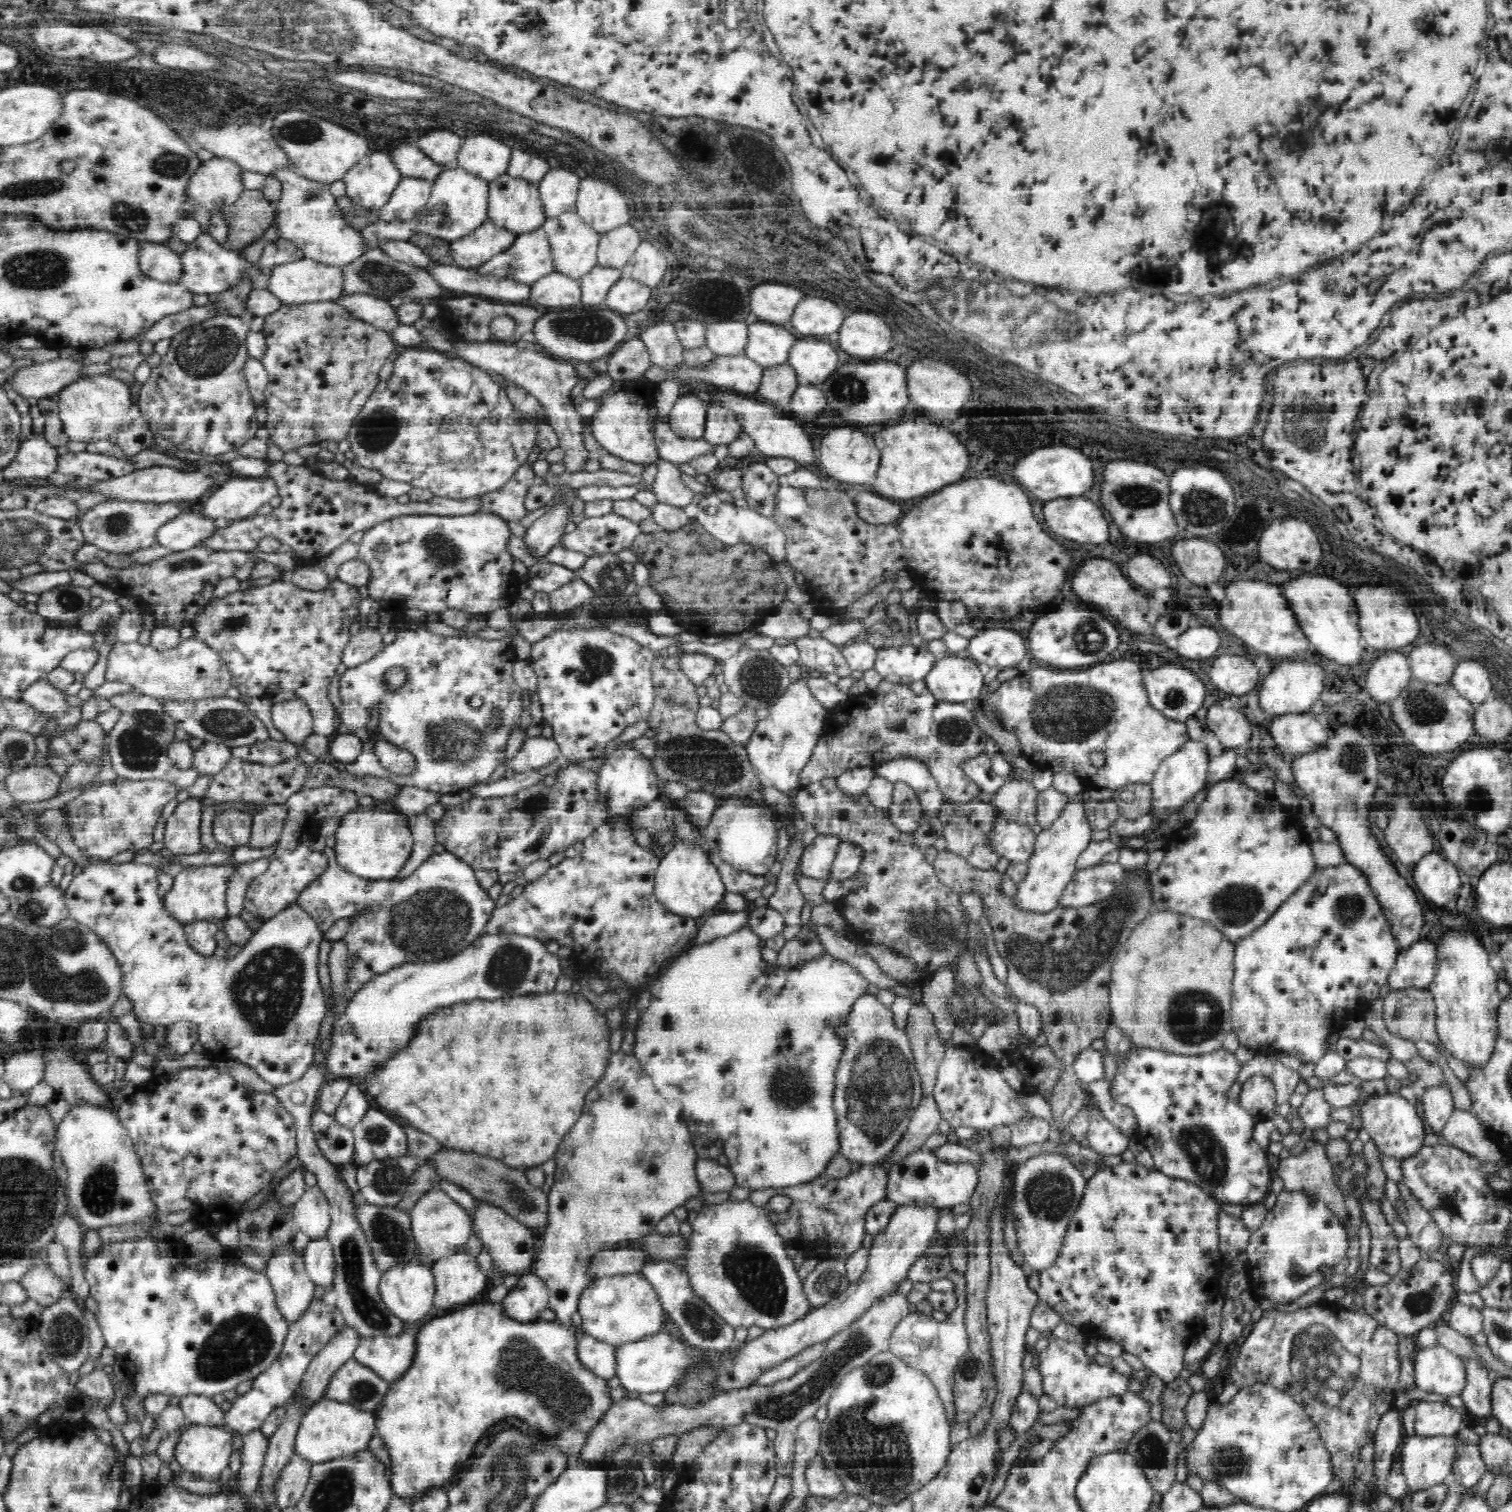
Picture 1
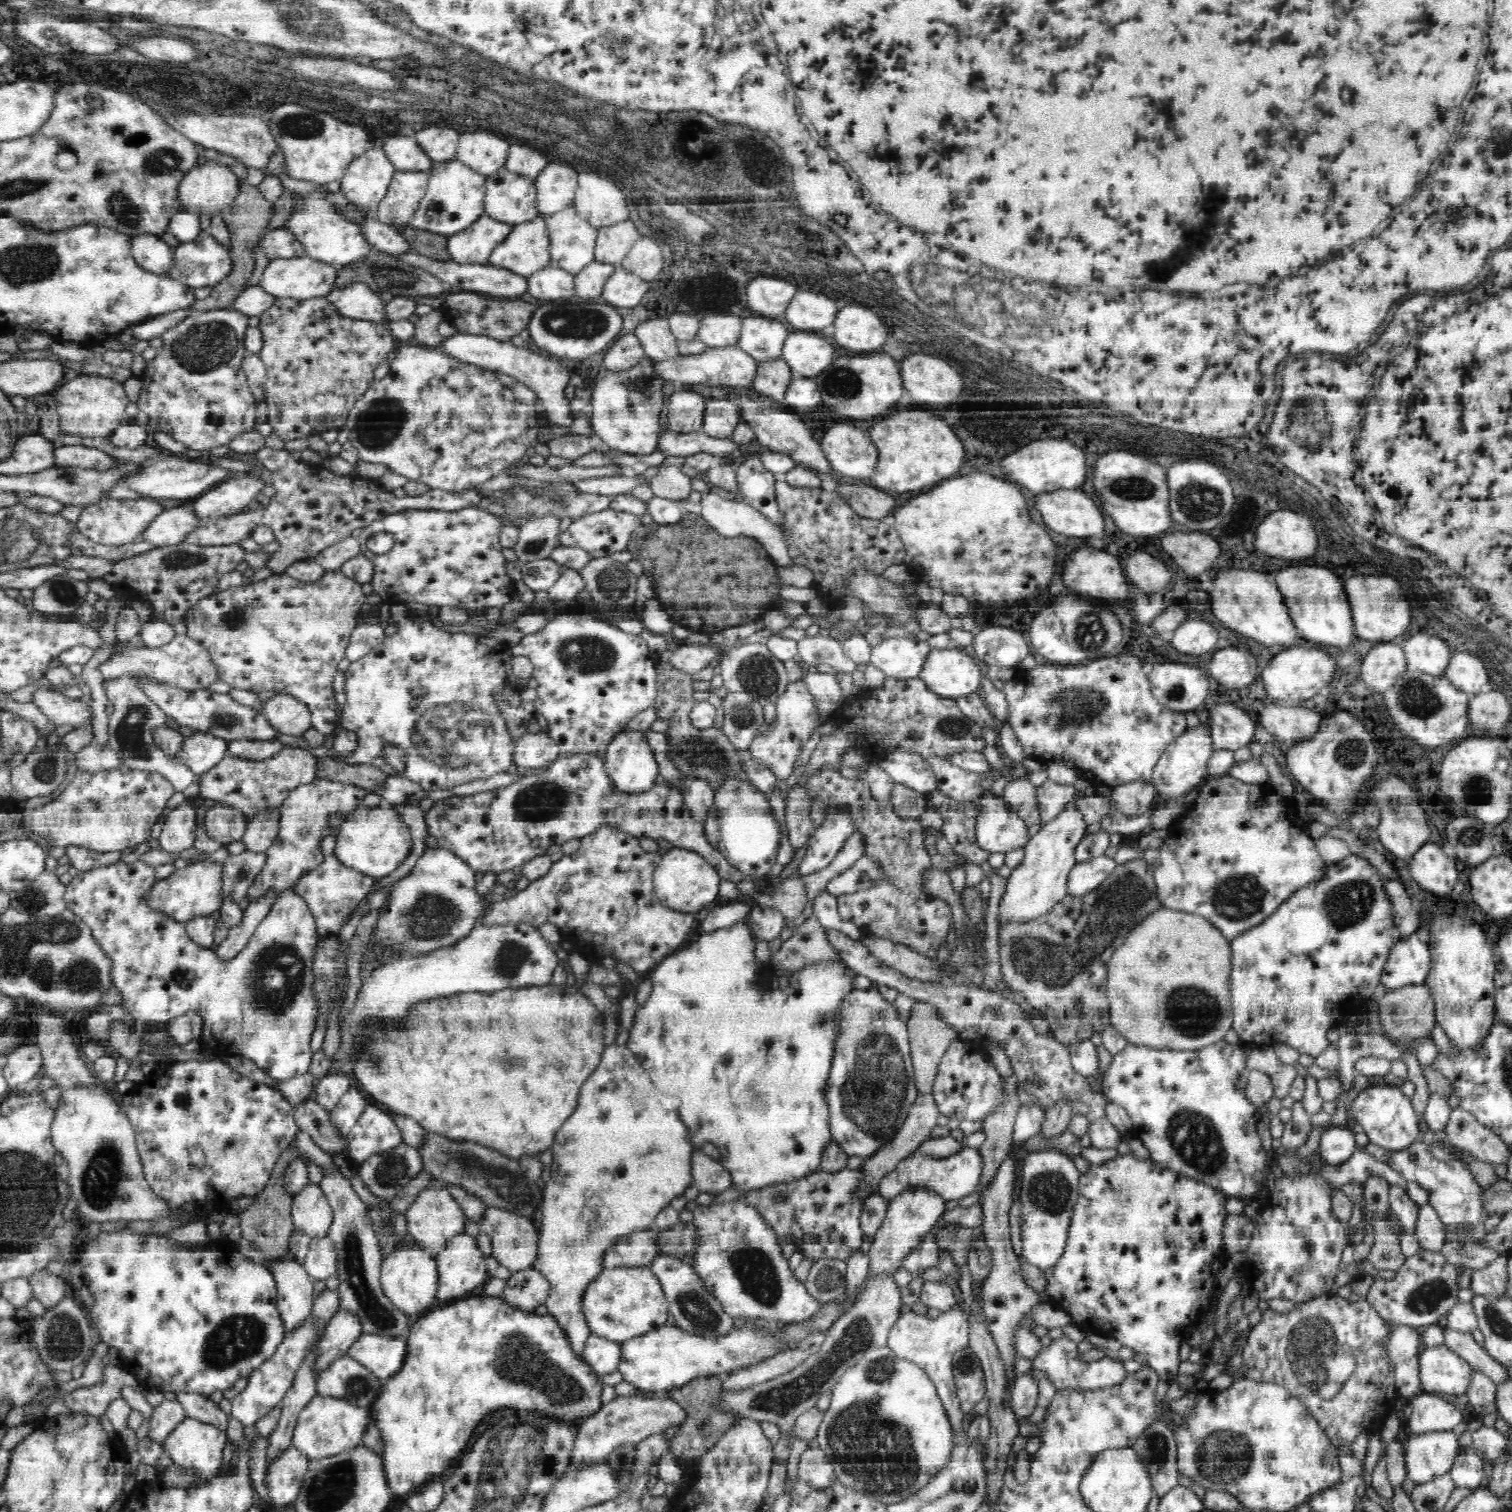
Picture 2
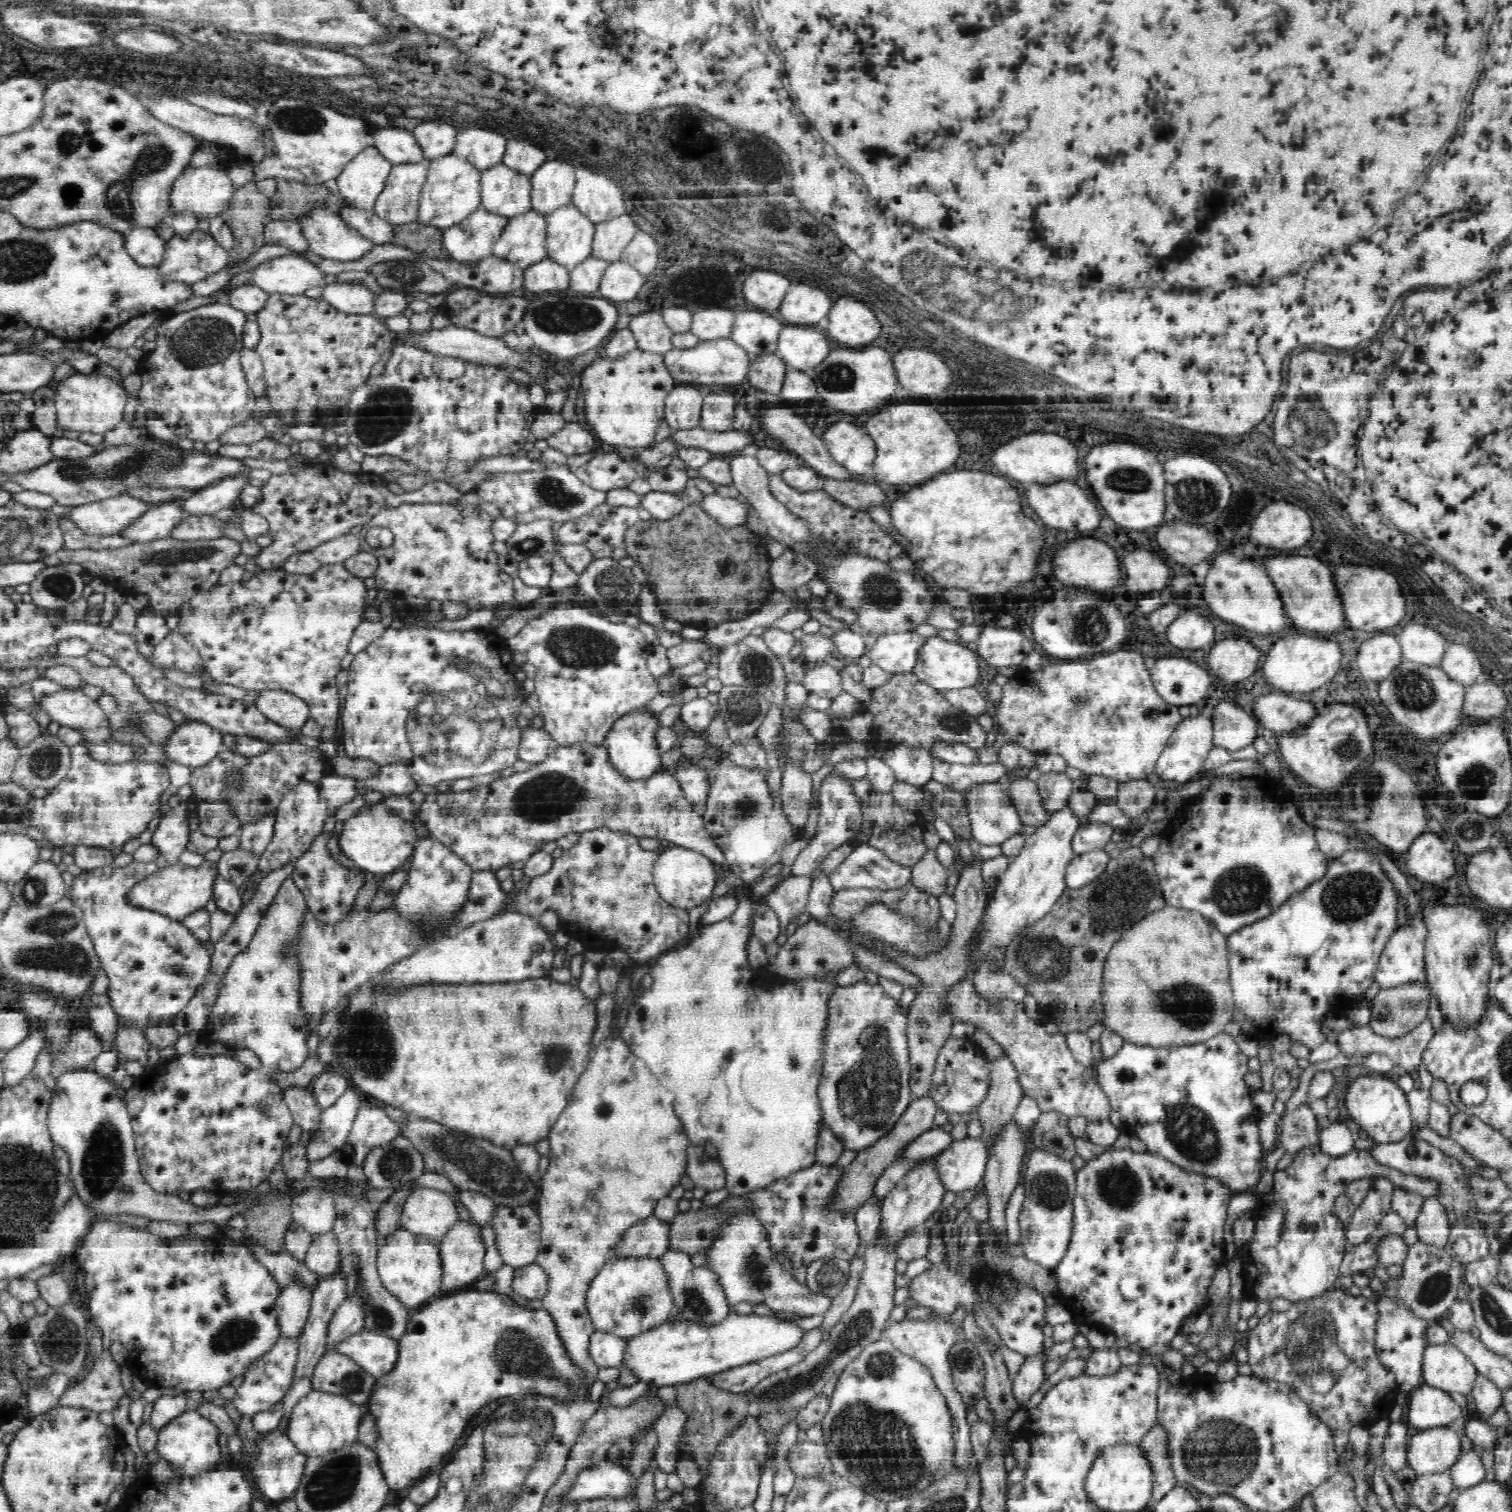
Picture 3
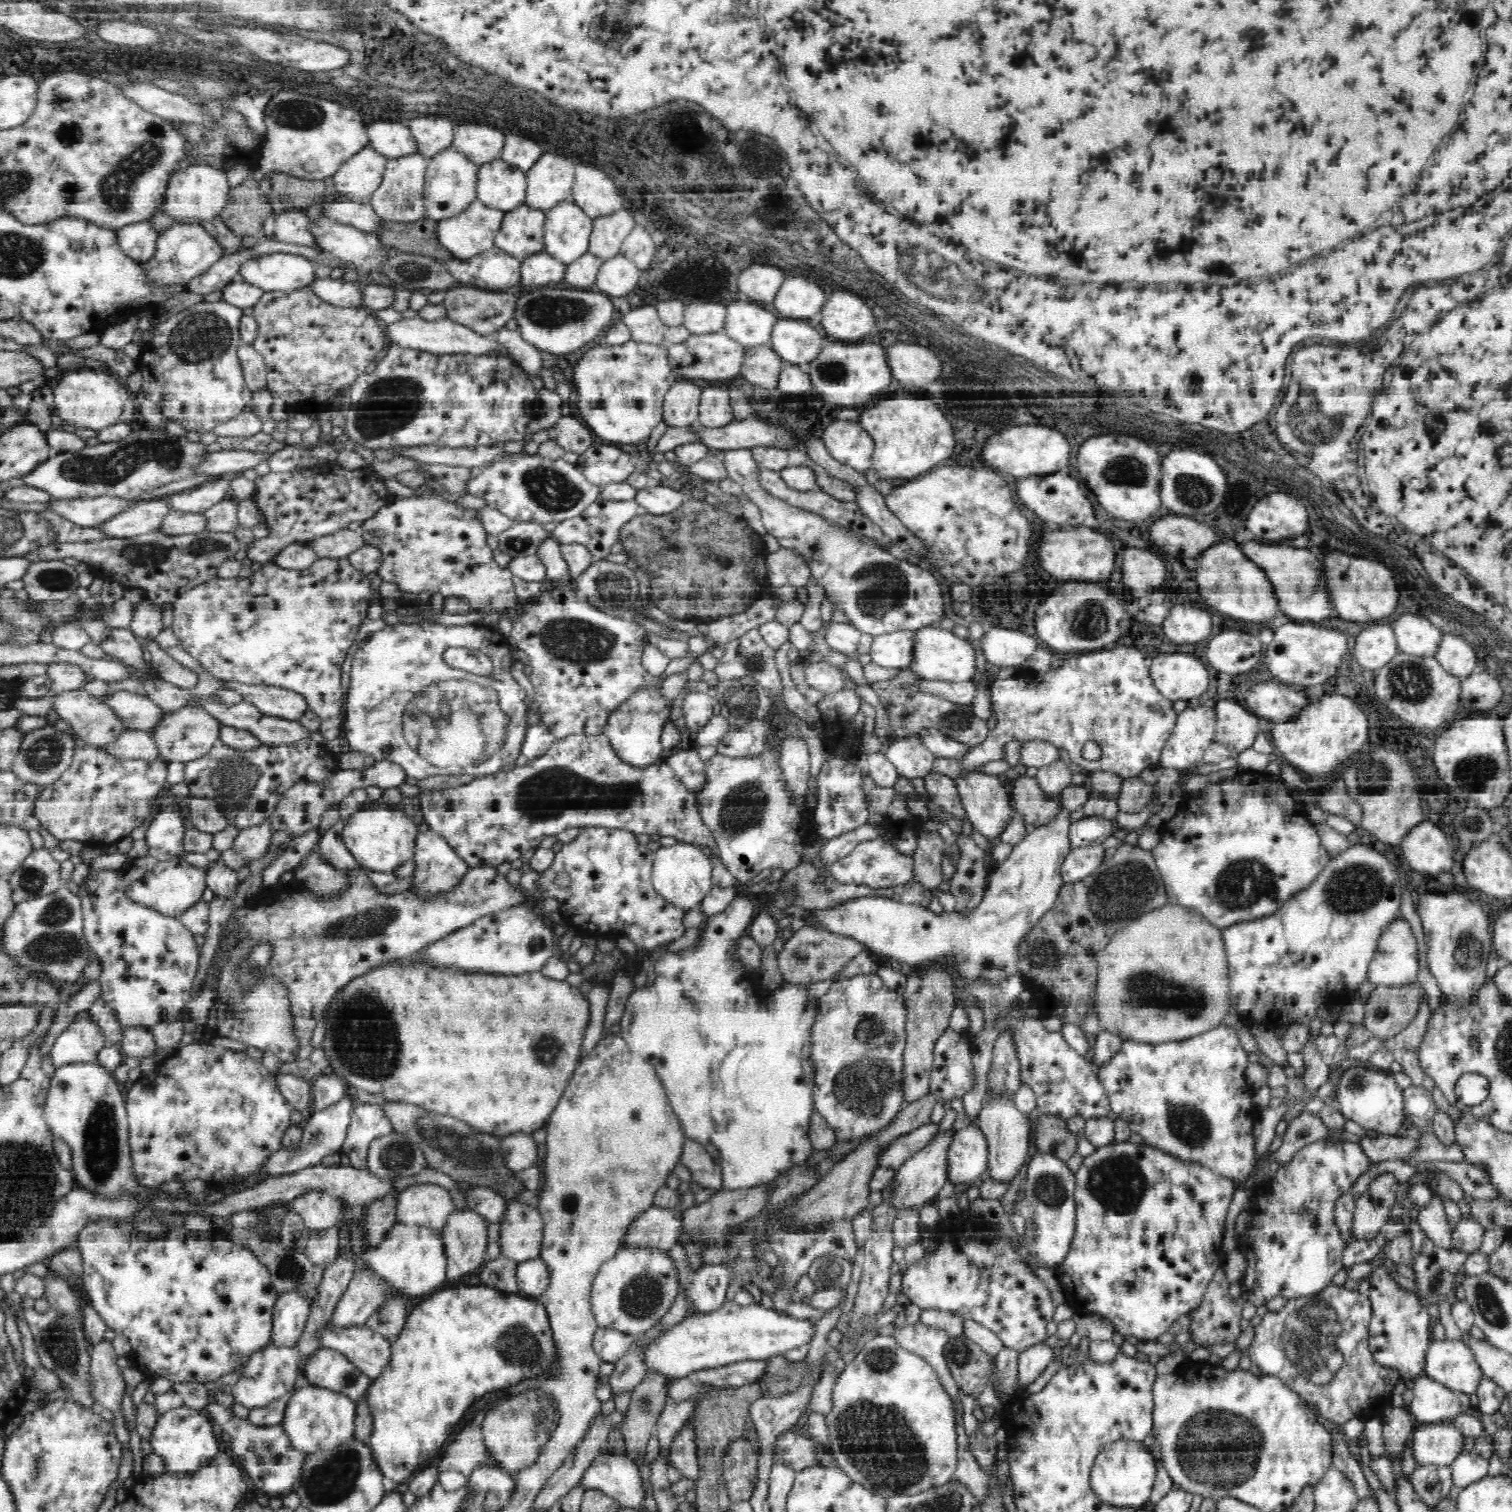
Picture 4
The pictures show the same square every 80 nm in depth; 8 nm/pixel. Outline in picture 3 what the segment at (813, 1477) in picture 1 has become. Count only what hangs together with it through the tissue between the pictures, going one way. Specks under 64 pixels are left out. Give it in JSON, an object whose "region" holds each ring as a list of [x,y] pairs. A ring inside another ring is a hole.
{"region":[[[808,1439],[794,1444],[787,1456],[787,1461],[798,1477],[830,1474],[833,1464],[830,1464],[830,1457],[826,1452],[824,1444],[814,1443]]]}

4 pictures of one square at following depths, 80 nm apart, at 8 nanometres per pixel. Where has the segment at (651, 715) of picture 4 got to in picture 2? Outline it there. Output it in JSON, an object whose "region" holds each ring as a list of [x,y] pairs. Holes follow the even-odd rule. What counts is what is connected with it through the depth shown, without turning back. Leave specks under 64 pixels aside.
{"region":[[[625,727],[622,730],[622,736],[618,736],[618,740],[614,740],[614,744],[608,744],[603,770],[606,771],[611,786],[618,795],[644,795],[652,791],[660,780],[657,757],[648,747],[645,734],[645,732],[630,732]]]}

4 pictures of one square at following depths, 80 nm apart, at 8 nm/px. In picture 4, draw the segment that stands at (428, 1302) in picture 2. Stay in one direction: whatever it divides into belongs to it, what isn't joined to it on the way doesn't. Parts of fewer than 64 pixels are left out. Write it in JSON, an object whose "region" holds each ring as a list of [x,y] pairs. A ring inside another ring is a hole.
{"region":[[[352,1222],[350,1229],[350,1247],[355,1253],[356,1264],[367,1264],[384,1283],[395,1291],[402,1290],[406,1296],[416,1298],[430,1294],[446,1283],[446,1251],[443,1250],[442,1235],[426,1227],[396,1223],[387,1232],[386,1238],[375,1249],[366,1249],[362,1239],[361,1226]]]}

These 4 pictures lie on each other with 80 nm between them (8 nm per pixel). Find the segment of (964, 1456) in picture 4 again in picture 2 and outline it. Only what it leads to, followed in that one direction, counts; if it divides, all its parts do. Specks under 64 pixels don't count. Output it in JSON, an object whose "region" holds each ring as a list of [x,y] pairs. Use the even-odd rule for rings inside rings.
{"region":[[[955,1305],[949,1311],[941,1313],[933,1319],[927,1315],[916,1314],[914,1311],[901,1314],[890,1329],[887,1338],[887,1345],[896,1356],[920,1366],[935,1384],[937,1395],[941,1398],[944,1410],[951,1423],[955,1443],[966,1440],[968,1436],[961,1432],[965,1414],[957,1395],[953,1375],[953,1354],[957,1350],[969,1346],[969,1332],[970,1327],[967,1316],[963,1313],[963,1308],[960,1309],[958,1305]]]}

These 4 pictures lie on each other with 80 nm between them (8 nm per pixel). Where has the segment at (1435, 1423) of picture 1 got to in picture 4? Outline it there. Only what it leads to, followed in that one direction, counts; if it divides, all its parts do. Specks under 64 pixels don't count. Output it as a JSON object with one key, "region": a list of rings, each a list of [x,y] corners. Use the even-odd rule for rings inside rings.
{"region":[[[1425,1374],[1410,1386],[1414,1396],[1408,1409],[1417,1426],[1446,1422],[1462,1413],[1460,1391],[1451,1391]]]}

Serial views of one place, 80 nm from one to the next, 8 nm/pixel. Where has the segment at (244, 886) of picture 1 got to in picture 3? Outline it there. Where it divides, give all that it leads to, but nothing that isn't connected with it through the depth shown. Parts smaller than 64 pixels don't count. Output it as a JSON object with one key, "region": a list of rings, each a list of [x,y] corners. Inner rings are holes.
{"region":[[[240,848],[225,851],[217,862],[217,872],[222,875],[222,879],[228,879],[239,887],[252,875],[257,876],[259,868],[260,854],[252,854]]]}

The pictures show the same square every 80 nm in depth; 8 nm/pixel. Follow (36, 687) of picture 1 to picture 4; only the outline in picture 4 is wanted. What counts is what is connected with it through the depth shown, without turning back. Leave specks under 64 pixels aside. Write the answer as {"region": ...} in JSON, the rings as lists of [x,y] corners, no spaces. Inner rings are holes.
{"region":[[[84,689],[58,694],[52,708],[70,724],[76,739],[91,747],[104,747],[125,731],[123,720],[103,702]]]}

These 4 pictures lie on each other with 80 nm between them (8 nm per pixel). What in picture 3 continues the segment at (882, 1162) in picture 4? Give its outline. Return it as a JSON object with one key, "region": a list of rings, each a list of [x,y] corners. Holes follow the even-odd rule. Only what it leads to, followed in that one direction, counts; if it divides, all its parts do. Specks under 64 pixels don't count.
{"region":[[[932,1126],[922,1136],[918,1136],[905,1151],[900,1154],[899,1160],[922,1160],[930,1156],[938,1156],[950,1148],[954,1139],[951,1134],[940,1126]]]}

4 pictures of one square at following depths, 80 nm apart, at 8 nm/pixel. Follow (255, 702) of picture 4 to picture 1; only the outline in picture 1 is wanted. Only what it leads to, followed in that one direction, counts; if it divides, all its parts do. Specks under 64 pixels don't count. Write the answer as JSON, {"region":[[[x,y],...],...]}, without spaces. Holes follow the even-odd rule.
{"region":[[[295,699],[278,702],[272,705],[271,717],[274,727],[284,733],[286,741],[296,744],[300,759],[308,764],[308,768],[318,761],[320,756],[308,752],[304,745],[314,730],[313,715],[304,701]]]}

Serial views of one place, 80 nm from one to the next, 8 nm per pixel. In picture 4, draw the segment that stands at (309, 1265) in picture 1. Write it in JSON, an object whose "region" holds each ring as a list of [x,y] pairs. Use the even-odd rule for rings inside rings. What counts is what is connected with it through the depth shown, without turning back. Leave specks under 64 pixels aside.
{"region":[[[330,1227],[320,1232],[314,1232],[309,1236],[305,1254],[310,1258],[310,1262],[315,1266],[322,1267],[323,1271],[326,1267],[332,1266],[337,1260],[340,1248],[340,1234],[338,1227]]]}

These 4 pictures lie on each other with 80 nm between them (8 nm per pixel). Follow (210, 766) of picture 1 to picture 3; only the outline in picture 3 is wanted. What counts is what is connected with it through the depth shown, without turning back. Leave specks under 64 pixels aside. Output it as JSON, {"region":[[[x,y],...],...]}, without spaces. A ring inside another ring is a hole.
{"region":[[[186,720],[184,724],[176,726],[176,732],[168,740],[168,744],[162,748],[166,751],[166,758],[169,760],[196,768],[207,765],[215,758],[224,742],[222,736],[216,728],[202,720]]]}

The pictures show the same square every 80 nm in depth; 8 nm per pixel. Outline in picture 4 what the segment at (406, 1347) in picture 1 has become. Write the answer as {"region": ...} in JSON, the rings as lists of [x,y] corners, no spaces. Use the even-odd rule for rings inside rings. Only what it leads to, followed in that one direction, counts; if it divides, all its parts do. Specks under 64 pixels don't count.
{"region":[[[328,1321],[318,1335],[322,1347],[341,1352],[372,1380],[388,1366],[391,1341],[370,1327],[334,1327]]]}

